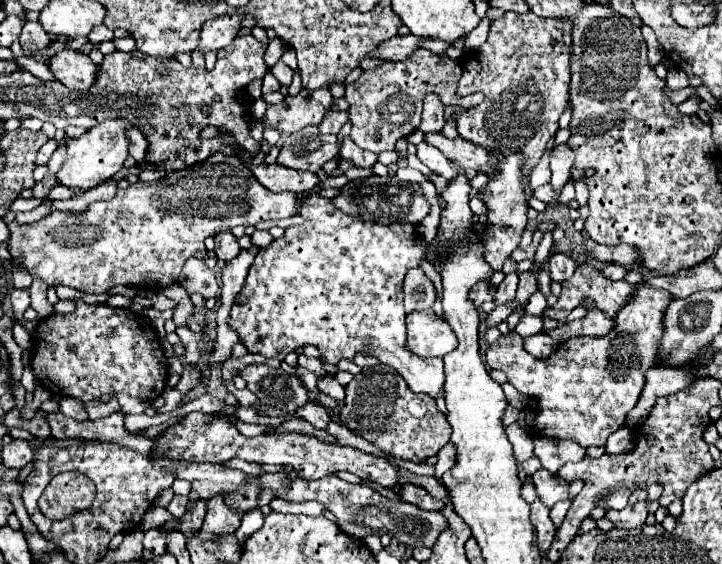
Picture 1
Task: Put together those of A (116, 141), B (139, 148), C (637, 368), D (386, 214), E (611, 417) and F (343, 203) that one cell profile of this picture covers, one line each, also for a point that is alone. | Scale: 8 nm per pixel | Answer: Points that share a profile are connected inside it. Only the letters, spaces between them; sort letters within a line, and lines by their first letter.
A
B
C E
D F

